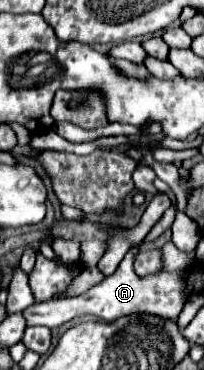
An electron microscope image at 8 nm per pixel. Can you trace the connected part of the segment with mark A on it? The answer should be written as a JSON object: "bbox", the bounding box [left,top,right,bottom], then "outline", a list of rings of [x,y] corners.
{"bbox":[22,247,186,327],"outline":[[[132,247],[124,255],[122,263],[118,265],[118,269],[112,275],[104,277],[100,283],[96,283],[94,287],[90,287],[86,293],[82,293],[78,297],[54,299],[54,301],[36,303],[36,305],[26,307],[22,311],[26,325],[60,327],[62,323],[66,323],[74,317],[84,317],[84,315],[100,317],[104,321],[116,321],[116,319],[126,317],[126,315],[156,315],[156,317],[174,321],[186,303],[186,301],[182,301],[182,271],[154,273],[148,277],[138,277],[132,269],[136,255],[138,255],[138,247]]]}

